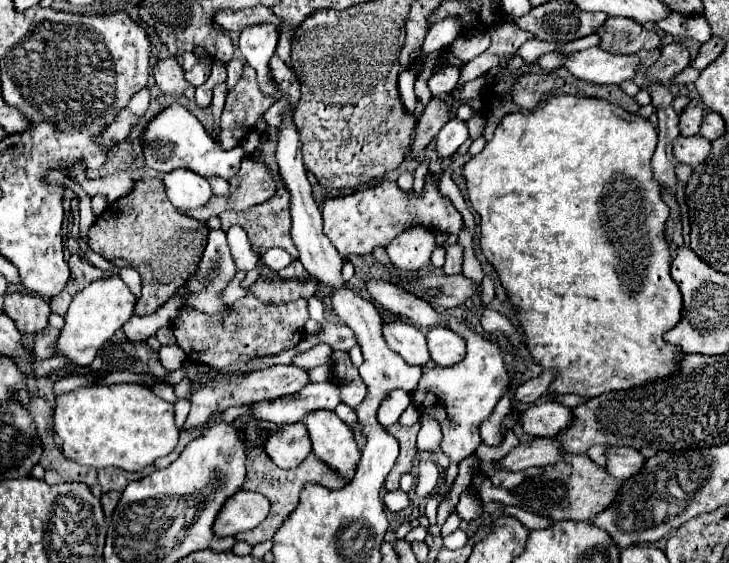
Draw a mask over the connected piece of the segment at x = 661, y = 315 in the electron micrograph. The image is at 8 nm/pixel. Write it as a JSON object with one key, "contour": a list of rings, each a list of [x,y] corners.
{"contour":[[[551,96],[539,108],[529,114],[511,112],[495,128],[493,138],[487,142],[483,152],[473,156],[463,166],[463,178],[467,182],[469,202],[481,216],[481,252],[487,262],[495,268],[501,284],[509,296],[513,310],[517,312],[519,324],[525,332],[525,344],[529,354],[543,370],[555,370],[557,380],[563,382],[563,390],[573,392],[583,398],[595,398],[611,390],[627,390],[643,386],[649,382],[665,380],[677,374],[681,348],[671,346],[663,340],[663,334],[675,328],[681,320],[683,298],[677,284],[671,280],[671,252],[663,236],[665,220],[669,218],[669,208],[661,200],[659,182],[651,174],[651,156],[657,146],[657,130],[653,124],[639,114],[629,114],[616,104],[597,98],[583,96]]]}

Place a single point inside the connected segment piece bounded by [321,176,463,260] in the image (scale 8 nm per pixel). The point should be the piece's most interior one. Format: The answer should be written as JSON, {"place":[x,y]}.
{"place":[370,219]}

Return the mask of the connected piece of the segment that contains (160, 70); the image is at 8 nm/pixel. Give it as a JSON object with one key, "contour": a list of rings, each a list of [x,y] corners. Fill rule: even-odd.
{"contour":[[[165,58],[159,60],[153,66],[153,76],[163,94],[171,96],[183,96],[187,100],[193,100],[193,86],[185,80],[183,68],[175,58]]]}

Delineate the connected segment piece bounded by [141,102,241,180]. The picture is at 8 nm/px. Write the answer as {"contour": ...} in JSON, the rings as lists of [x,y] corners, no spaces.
{"contour":[[[177,102],[169,104],[153,120],[149,120],[145,132],[141,134],[141,140],[143,140],[145,166],[157,172],[171,172],[173,168],[189,168],[205,178],[221,176],[229,180],[235,176],[241,164],[241,146],[235,146],[231,150],[221,150],[219,144],[211,140],[203,124]]]}

